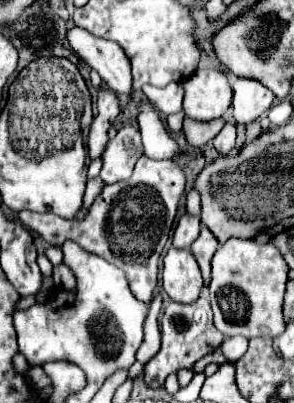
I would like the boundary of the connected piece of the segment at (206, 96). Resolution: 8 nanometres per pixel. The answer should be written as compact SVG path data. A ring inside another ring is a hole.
M196 69L184 83L184 111L196 121L222 117L232 103L232 87L226 73L218 69Z

